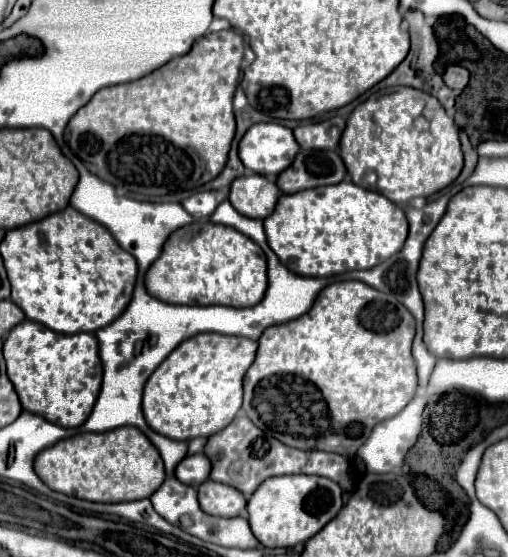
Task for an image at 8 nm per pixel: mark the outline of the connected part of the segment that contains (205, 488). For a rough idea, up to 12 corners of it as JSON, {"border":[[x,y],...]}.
{"border":[[209,479],[199,505],[209,515],[235,517],[247,501],[239,489]]}

